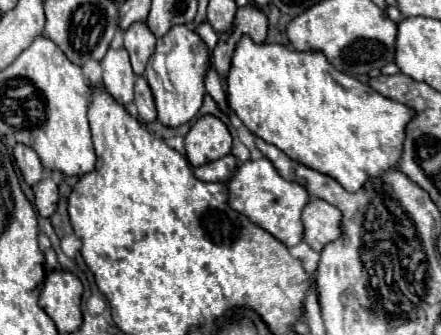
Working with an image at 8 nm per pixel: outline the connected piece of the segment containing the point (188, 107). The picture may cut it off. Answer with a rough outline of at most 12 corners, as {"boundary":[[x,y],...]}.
{"boundary":[[186,26],[156,42],[146,80],[164,126],[206,94],[206,44]]}

